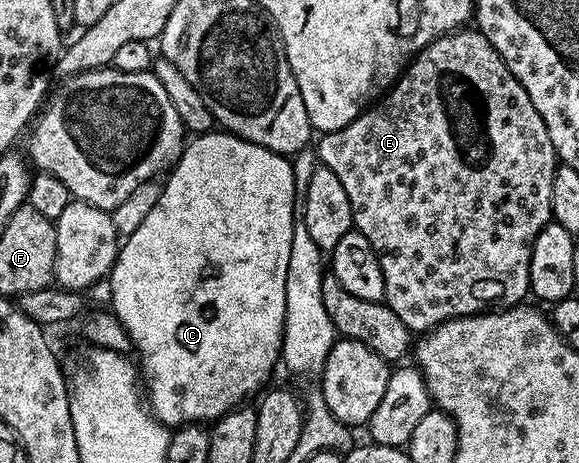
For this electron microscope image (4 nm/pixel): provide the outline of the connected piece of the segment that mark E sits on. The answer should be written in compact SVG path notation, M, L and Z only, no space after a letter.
M464 26L437 37L415 55L386 95L364 108L360 116L349 122L349 126L322 133L318 140L318 163L333 170L341 186L345 186L345 194L349 194L354 231L361 233L377 254L385 282L383 300L391 307L393 314L397 314L397 318L405 322L411 333L426 334L447 320L456 320L459 316L478 316L480 312L488 310L513 308L522 305L526 301L523 299L528 299L531 286L529 262L533 254L533 242L545 225L553 220L551 203L557 157L549 138L549 130L541 114L537 114L537 106L533 106L525 86L517 82L501 54L497 54L489 38L485 38L482 32L474 27Z

